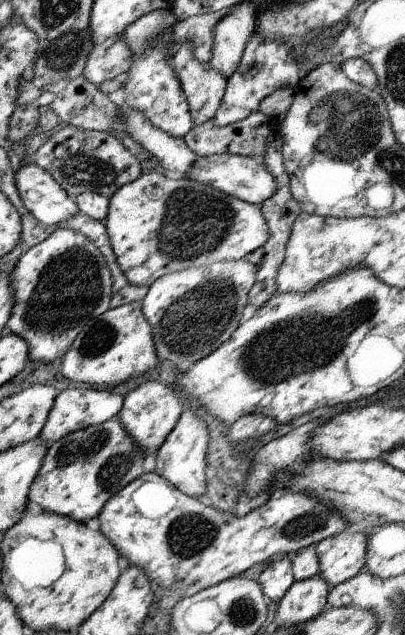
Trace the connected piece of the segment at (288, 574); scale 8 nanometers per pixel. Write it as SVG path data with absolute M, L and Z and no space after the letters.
M288 555L277 561L269 561L269 565L265 567L259 579L265 595L272 602L277 603L288 594L294 582L296 579L293 576L291 558Z

